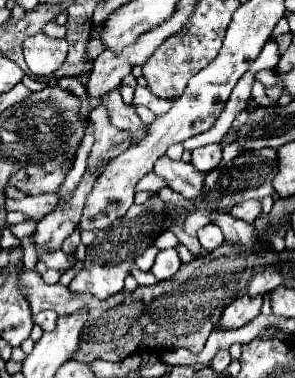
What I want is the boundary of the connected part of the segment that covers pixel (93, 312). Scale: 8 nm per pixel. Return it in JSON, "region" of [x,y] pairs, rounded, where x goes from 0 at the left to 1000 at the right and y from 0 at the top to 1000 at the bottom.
{"region":[[[753,646],[698,677],[671,677],[637,698],[617,698],[603,725],[529,757],[475,757],[454,772],[414,767],[359,794],[305,788],[305,778],[244,778],[224,757],[156,751],[129,720],[88,714],[61,735],[61,762],[88,783],[108,836],[142,820],[183,820],[190,831],[231,831],[292,810],[305,820],[305,878],[278,884],[278,910],[251,952],[319,958],[332,947],[400,958],[441,937],[495,926],[569,931],[631,921],[658,937],[685,931],[705,884],[725,873],[753,820],[827,778],[847,735],[861,730],[861,683],[793,661],[780,646]]]}

